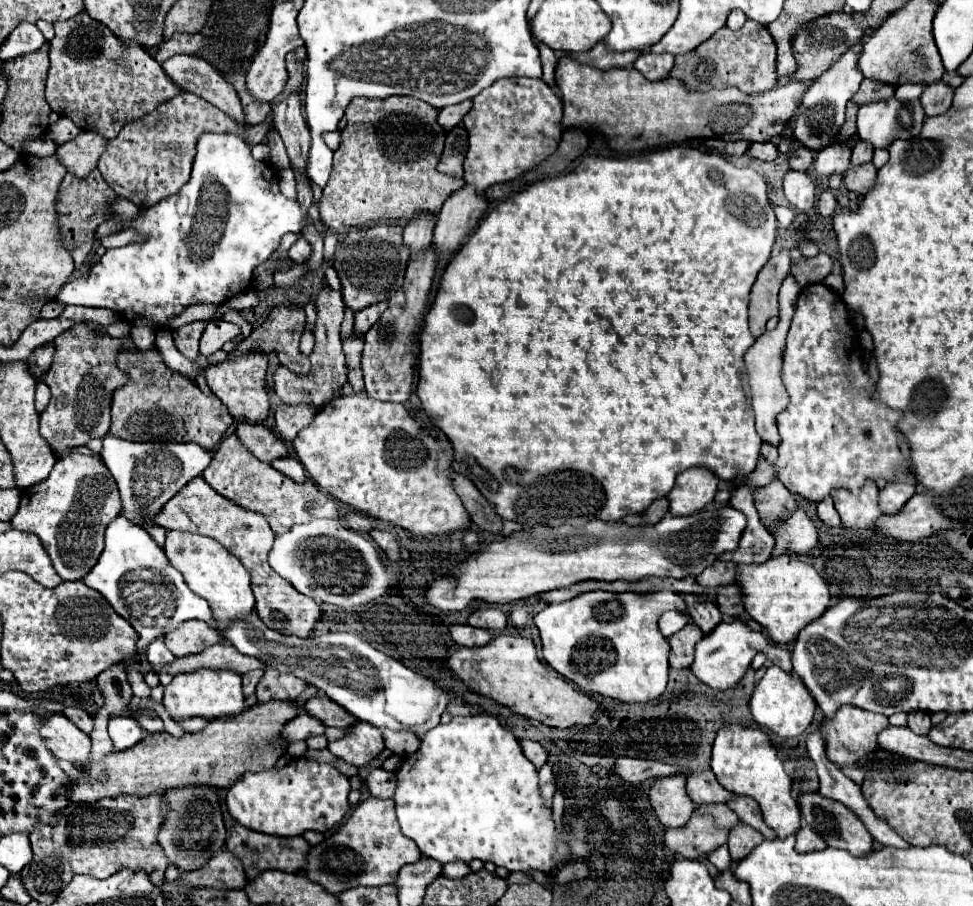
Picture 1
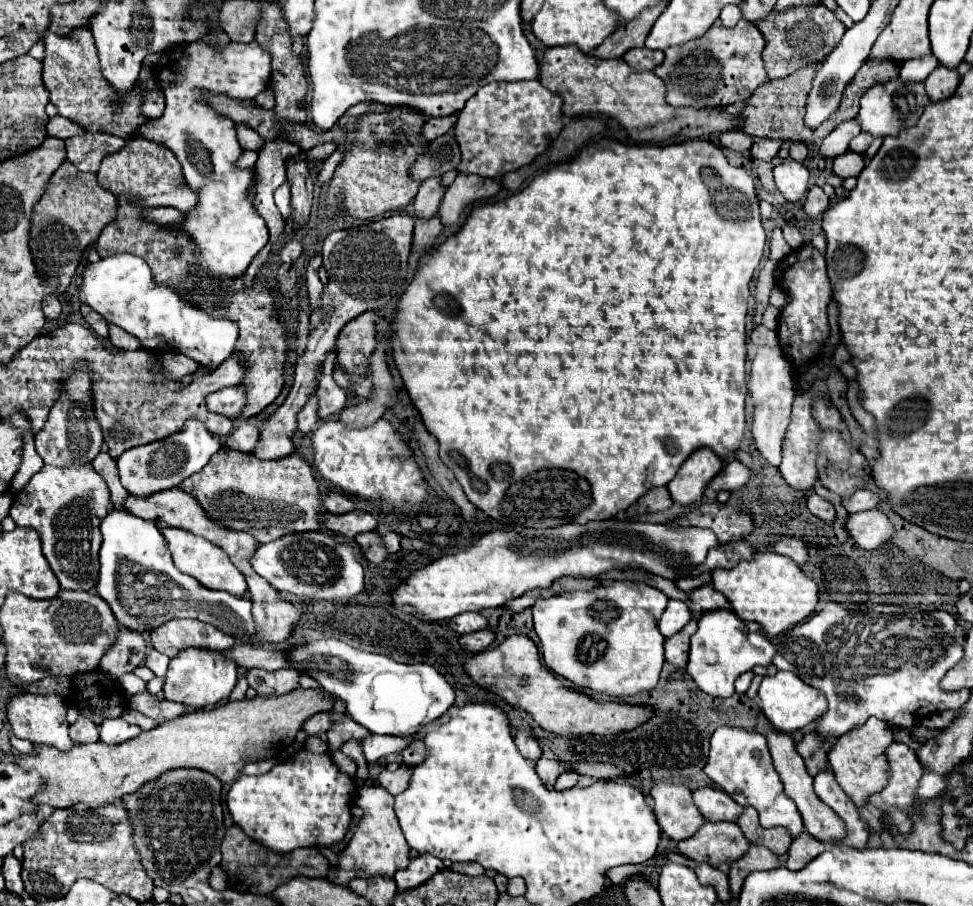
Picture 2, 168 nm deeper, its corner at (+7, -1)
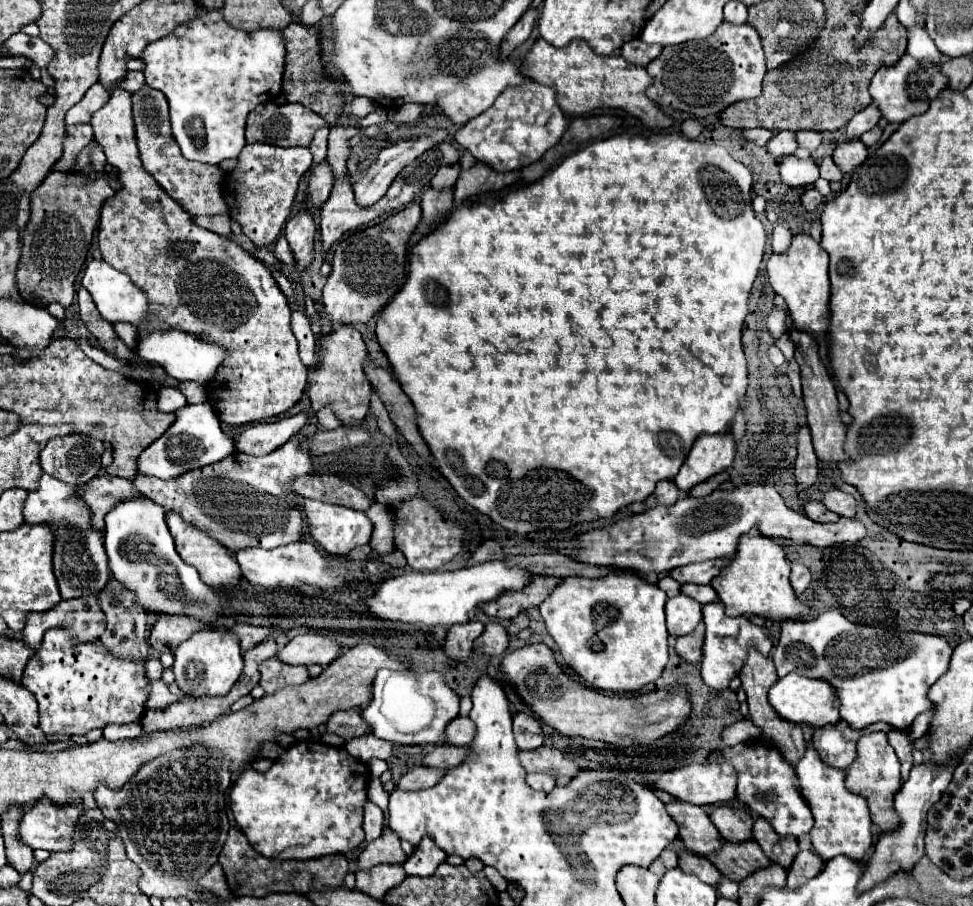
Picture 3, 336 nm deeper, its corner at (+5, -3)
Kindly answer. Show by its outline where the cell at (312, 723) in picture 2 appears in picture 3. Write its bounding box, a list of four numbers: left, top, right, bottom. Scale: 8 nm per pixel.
[324,708,370,740]

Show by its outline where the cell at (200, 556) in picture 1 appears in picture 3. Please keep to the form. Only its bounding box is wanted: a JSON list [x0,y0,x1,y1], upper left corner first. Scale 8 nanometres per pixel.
[166,512,240,586]

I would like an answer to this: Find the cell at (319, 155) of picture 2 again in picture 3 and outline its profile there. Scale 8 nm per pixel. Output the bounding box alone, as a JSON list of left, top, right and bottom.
[222,144,312,246]

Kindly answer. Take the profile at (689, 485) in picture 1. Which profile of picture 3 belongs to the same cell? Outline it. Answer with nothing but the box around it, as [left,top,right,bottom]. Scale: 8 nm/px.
[674,430,736,492]

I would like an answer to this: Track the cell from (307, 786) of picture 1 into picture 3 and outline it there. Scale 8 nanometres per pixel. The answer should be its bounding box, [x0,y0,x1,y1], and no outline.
[230,742,368,860]

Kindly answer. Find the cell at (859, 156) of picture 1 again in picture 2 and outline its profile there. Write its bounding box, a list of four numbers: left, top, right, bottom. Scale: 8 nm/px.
[850,132,874,154]

